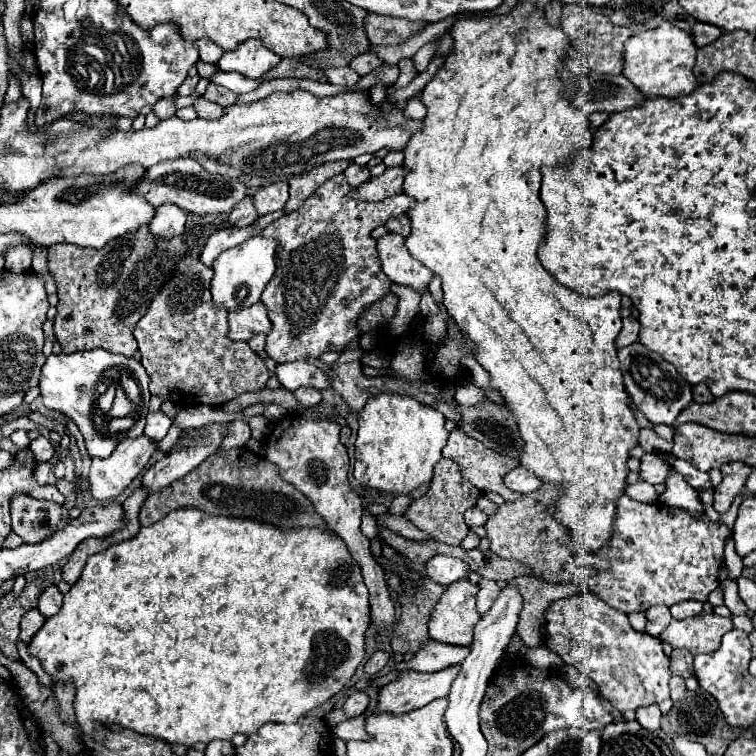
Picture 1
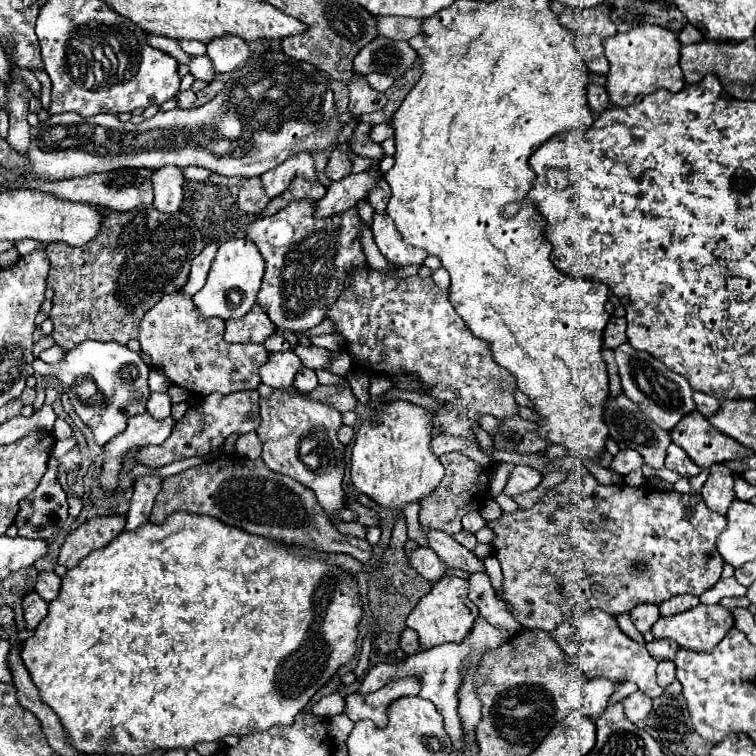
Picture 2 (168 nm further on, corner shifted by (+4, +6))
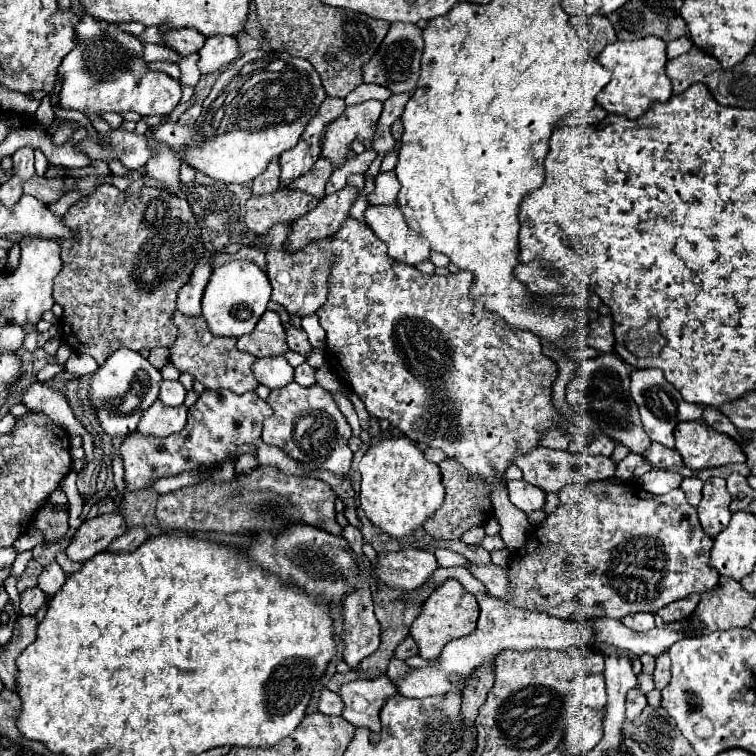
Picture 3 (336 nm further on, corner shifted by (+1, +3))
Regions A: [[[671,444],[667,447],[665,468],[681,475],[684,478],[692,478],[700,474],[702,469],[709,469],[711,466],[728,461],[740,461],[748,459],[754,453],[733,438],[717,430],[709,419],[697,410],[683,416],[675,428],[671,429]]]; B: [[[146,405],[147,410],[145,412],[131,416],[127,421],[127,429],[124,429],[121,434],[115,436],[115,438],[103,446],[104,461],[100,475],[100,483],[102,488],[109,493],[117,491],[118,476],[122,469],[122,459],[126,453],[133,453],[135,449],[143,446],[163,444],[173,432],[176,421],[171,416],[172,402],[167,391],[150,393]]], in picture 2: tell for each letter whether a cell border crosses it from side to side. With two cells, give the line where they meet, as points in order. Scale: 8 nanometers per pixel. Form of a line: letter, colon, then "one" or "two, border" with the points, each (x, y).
A: two, border (672, 442), (676, 443), (701, 469)
B: two, border (145, 411), (148, 411), (157, 419), (170, 415)

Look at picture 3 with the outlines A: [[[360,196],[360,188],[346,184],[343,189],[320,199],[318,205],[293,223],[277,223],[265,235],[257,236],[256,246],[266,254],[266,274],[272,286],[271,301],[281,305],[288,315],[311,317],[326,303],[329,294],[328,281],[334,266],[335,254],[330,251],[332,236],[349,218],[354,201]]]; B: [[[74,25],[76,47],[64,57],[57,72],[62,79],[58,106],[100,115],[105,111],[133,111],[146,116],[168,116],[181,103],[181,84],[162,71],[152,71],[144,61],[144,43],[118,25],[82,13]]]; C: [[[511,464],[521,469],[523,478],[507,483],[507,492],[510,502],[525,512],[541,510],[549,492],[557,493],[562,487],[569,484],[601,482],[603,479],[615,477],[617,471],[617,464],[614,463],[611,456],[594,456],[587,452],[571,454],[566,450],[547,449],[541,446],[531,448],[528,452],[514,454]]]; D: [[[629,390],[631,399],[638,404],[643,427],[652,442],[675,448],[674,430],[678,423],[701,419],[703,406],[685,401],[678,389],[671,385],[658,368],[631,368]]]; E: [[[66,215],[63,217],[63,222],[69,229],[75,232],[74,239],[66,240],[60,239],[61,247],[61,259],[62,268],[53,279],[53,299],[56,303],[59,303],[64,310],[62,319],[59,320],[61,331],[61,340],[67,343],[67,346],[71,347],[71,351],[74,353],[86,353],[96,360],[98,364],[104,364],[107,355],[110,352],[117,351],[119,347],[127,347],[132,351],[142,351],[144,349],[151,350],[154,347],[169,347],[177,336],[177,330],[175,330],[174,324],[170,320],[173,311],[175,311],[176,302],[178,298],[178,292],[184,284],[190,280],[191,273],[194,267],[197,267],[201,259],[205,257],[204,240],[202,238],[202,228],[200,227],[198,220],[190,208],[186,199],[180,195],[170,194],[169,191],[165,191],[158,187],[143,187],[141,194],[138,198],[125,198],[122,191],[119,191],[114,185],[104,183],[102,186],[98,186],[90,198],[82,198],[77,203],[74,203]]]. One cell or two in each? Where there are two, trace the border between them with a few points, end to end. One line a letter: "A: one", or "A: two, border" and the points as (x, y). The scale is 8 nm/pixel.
A: two, border (291, 224), (291, 230), (284, 243), (287, 250), (297, 250), (317, 237), (331, 237)
B: one
C: two, border (522, 478), (535, 485), (547, 493)
D: one
E: one

